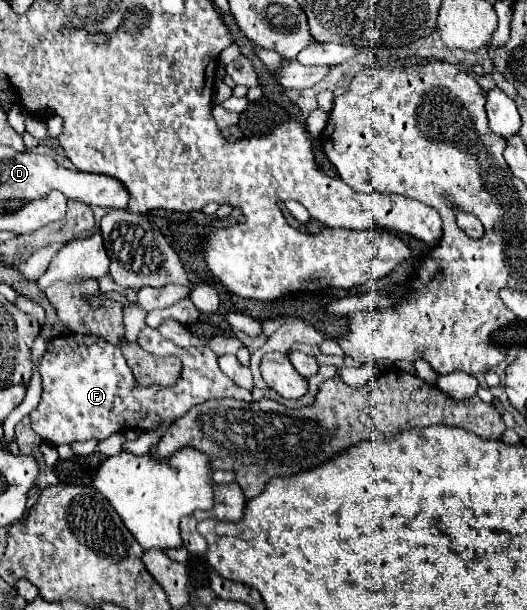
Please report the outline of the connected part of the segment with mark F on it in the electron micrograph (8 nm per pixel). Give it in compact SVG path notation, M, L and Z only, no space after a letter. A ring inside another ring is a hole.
M144 327L138 335L138 345L158 355L176 355L182 361L180 379L170 387L140 385L132 375L122 351L94 335L60 335L48 341L46 353L40 359L38 373L42 381L42 399L30 413L32 429L50 445L106 439L112 433L136 429L154 431L158 421L182 417L194 405L208 399L234 397L252 401L250 391L238 387L218 367L218 355L208 347L178 347L164 339L156 329Z

